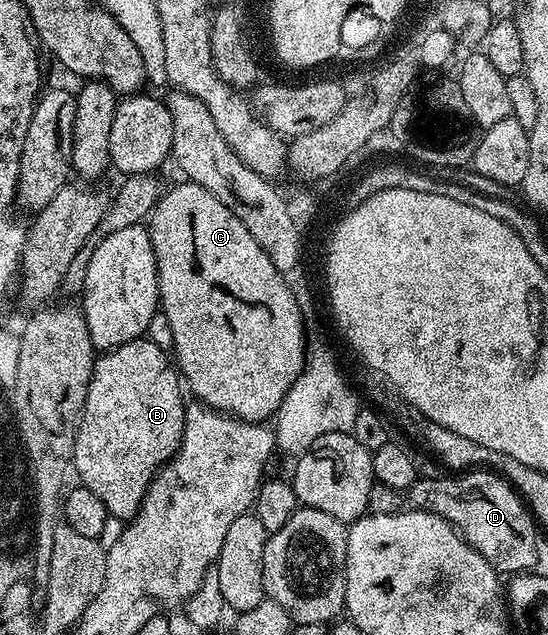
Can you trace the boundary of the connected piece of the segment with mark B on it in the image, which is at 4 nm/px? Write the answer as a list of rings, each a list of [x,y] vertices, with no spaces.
[[[136,338],[117,348],[101,353],[92,365],[92,379],[84,401],[84,413],[76,427],[76,443],[72,453],[74,474],[79,485],[86,487],[102,504],[106,504],[113,519],[130,520],[140,510],[142,500],[165,462],[180,451],[184,431],[184,407],[186,398],[180,395],[182,379],[163,346],[154,344],[149,338]]]

